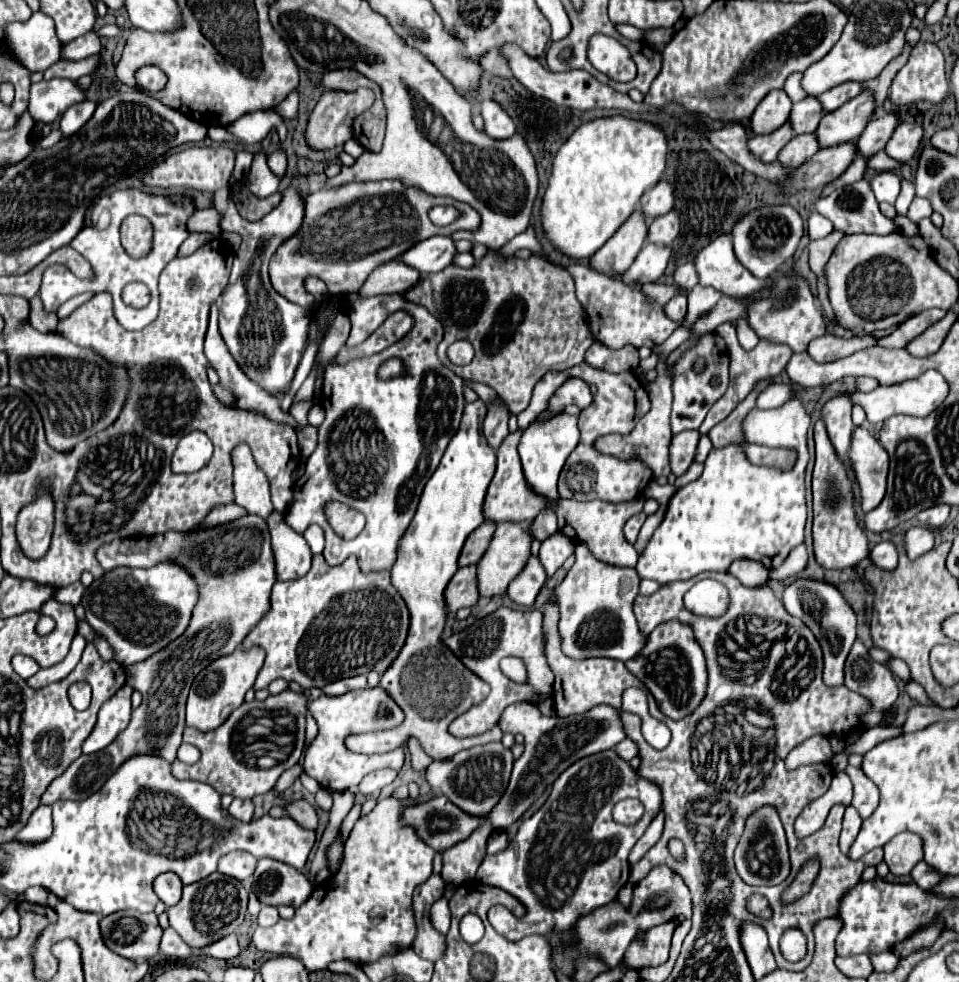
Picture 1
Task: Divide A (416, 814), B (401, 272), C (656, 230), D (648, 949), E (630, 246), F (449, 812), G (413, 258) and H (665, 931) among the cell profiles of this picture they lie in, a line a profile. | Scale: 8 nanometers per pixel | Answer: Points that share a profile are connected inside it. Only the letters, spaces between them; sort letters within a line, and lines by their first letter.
A F
B
C
D H
E
G

